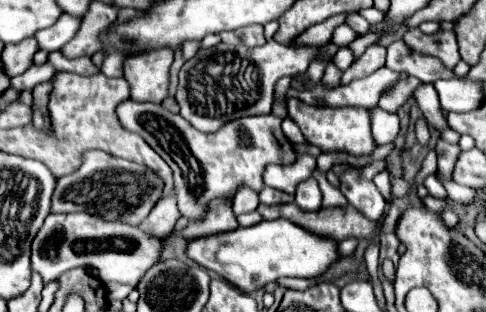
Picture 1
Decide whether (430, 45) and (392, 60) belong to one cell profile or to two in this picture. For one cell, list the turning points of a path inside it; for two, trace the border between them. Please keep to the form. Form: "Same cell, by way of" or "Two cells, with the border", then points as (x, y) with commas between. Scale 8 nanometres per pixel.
Two cells, with the border (404, 40), (405, 45), (409, 46), (414, 52), (438, 58), (448, 70), (453, 70)

